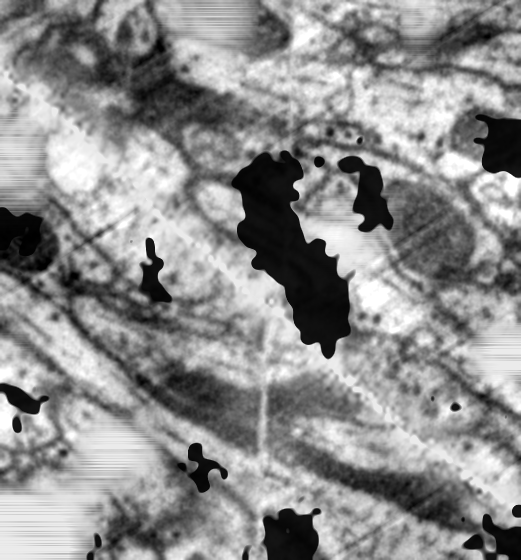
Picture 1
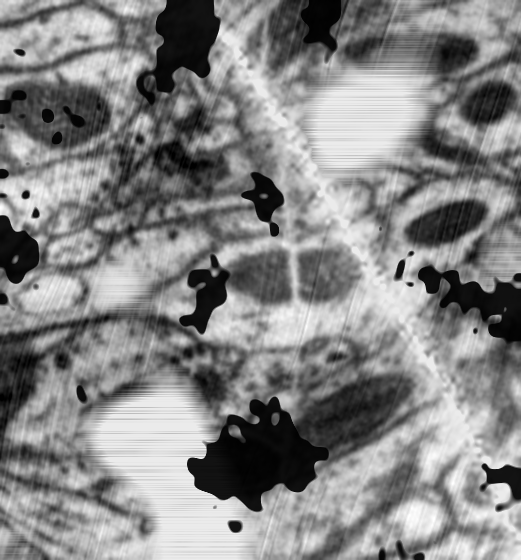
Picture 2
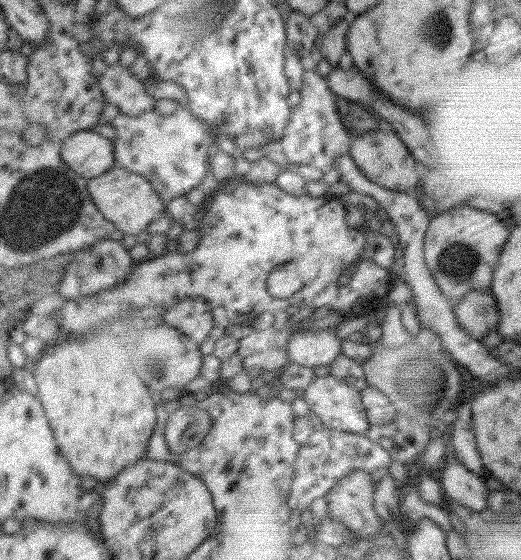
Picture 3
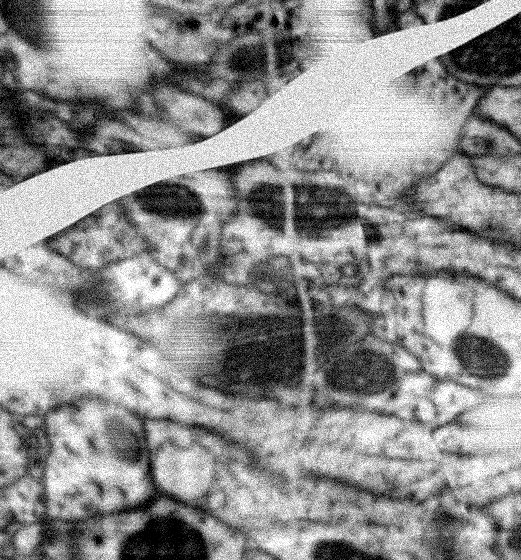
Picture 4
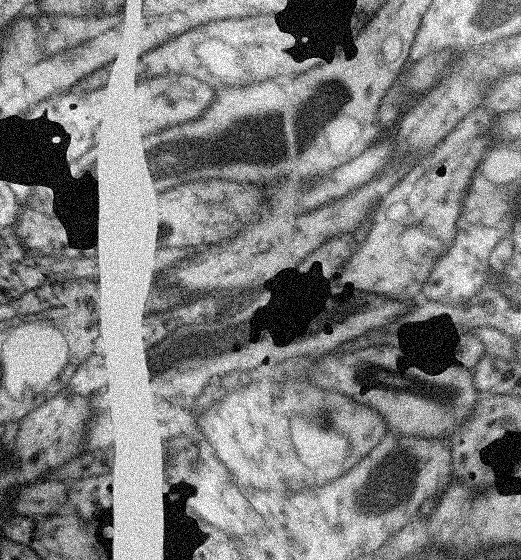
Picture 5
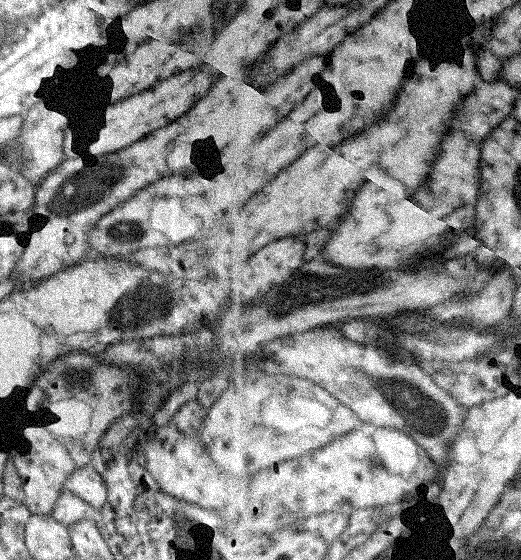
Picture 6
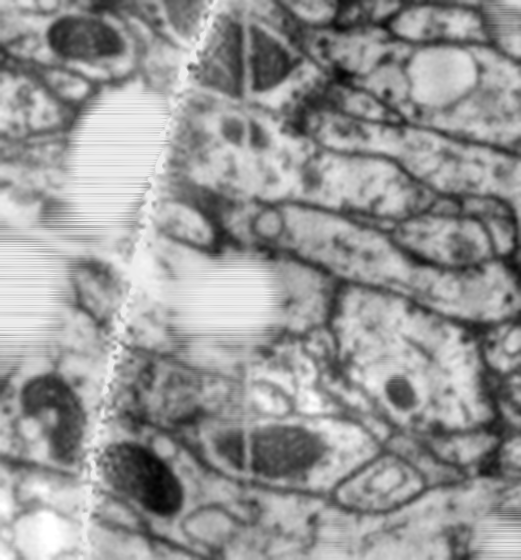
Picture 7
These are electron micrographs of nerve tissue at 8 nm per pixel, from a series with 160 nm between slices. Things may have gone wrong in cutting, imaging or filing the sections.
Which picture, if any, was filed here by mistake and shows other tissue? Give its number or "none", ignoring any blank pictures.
3

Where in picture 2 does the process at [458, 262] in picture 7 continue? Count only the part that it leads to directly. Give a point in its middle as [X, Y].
[82, 247]

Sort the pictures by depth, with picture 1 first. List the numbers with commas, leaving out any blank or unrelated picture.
1, 4, 2, 7, 5, 6

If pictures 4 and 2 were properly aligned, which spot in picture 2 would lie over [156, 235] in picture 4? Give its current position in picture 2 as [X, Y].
[433, 258]

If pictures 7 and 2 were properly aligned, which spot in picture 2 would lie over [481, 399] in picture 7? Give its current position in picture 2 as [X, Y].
[52, 405]

